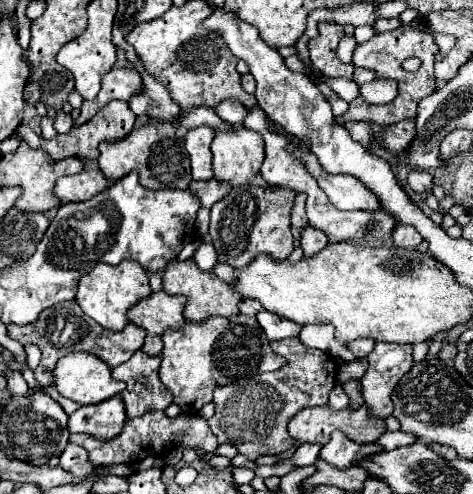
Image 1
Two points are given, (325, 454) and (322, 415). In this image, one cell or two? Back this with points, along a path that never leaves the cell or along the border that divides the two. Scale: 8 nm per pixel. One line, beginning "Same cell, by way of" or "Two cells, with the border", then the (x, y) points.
Two cells, with the border (322, 445), (327, 444), (330, 441), (330, 436), (335, 431), (343, 432), (350, 440), (352, 440), (353, 443), (356, 444), (377, 443)

